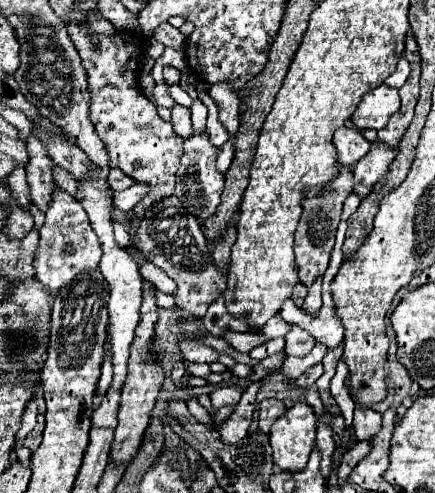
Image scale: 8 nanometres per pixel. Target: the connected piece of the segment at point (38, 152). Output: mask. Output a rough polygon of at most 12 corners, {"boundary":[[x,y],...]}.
{"boundary":[[29,137],[27,183],[31,201],[45,213],[55,183],[43,143]]}

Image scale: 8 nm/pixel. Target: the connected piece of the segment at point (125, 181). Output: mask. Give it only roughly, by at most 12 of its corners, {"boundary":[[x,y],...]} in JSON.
{"boundary":[[111,169],[109,189],[121,191],[133,185],[123,171]]}

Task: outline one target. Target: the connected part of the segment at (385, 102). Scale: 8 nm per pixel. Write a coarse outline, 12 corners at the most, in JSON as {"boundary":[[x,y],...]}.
{"boundary":[[379,85],[363,97],[351,121],[379,131],[399,111],[399,89]]}

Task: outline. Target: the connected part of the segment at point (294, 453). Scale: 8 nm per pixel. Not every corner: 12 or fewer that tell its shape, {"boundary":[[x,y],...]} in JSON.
{"boundary":[[295,403],[271,425],[281,471],[307,465],[315,411]]}

